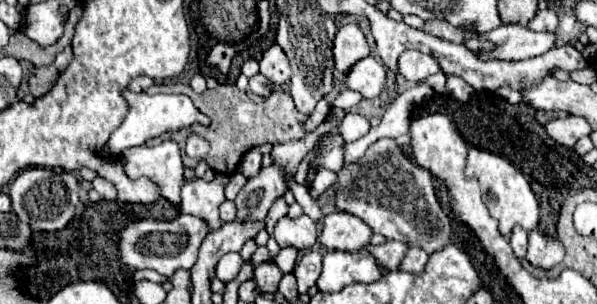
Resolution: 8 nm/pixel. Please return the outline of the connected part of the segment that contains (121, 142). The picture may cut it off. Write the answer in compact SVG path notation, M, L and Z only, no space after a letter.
M124 90L122 96L128 102L128 112L126 118L122 120L122 124L110 134L110 140L98 148L96 152L102 156L118 156L120 152L134 148L134 146L142 146L146 140L160 136L164 132L176 132L180 128L192 126L194 122L200 124L208 124L208 118L196 110L196 106L192 104L192 100L188 96L174 96L174 94L156 94L156 96L148 96L144 92L136 94L130 90Z

